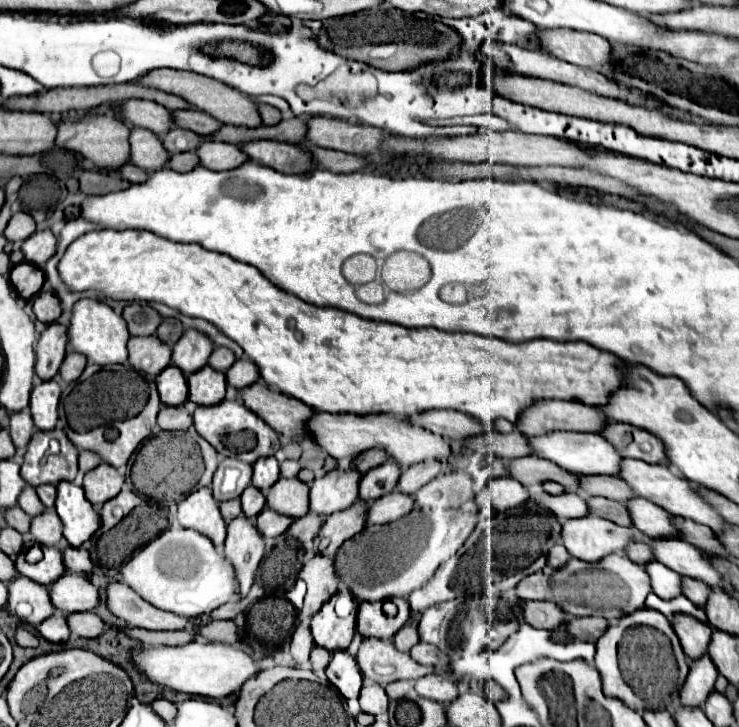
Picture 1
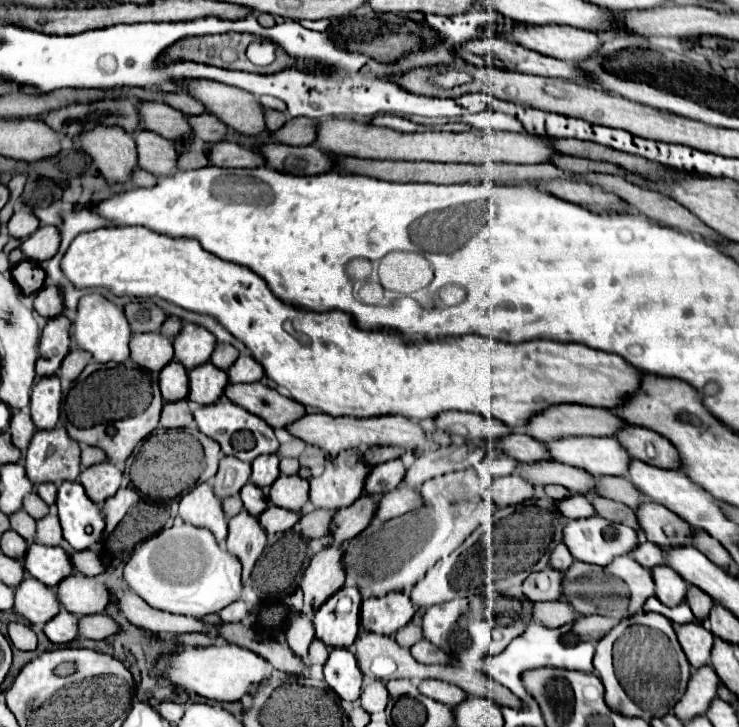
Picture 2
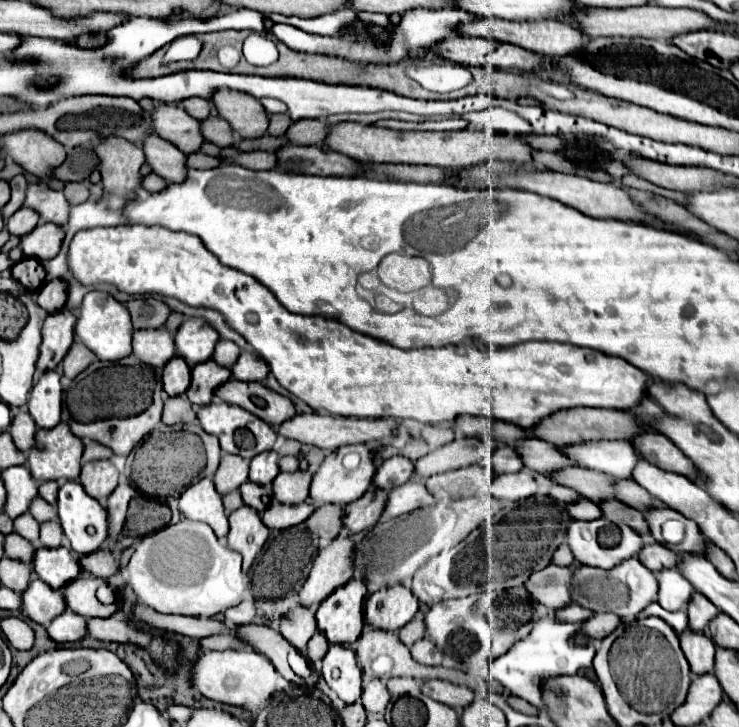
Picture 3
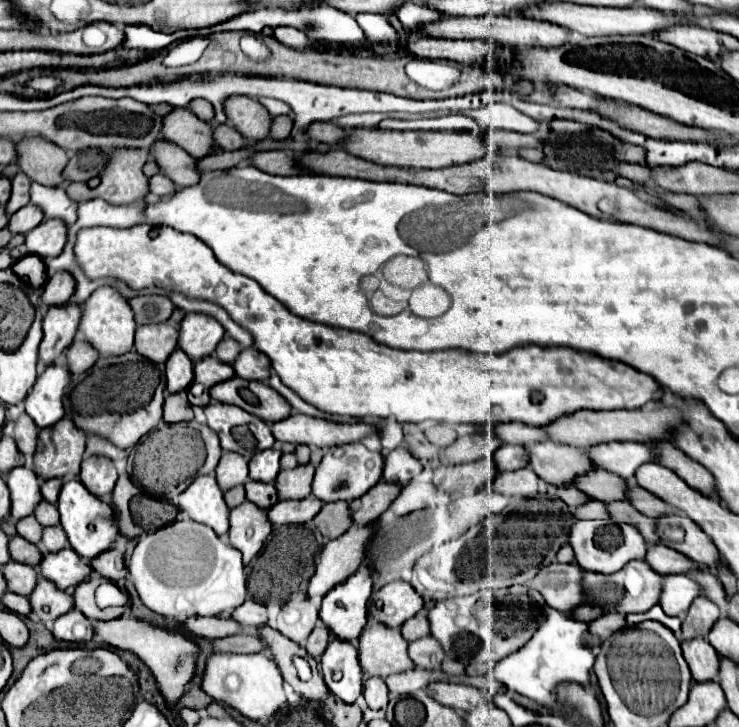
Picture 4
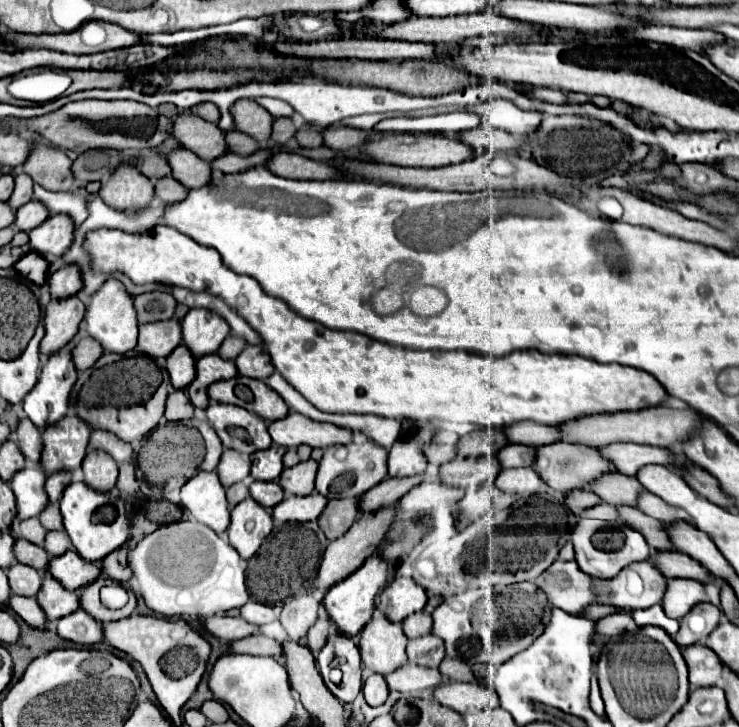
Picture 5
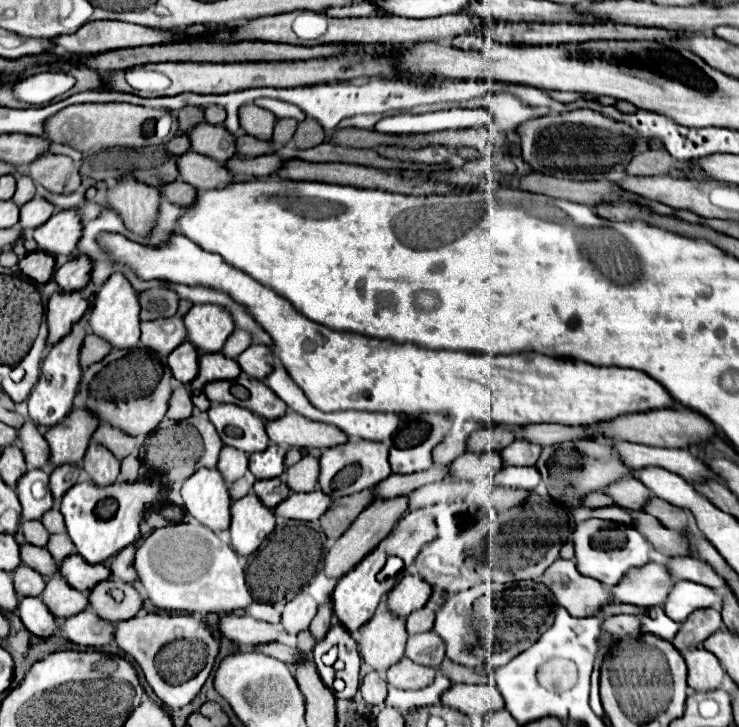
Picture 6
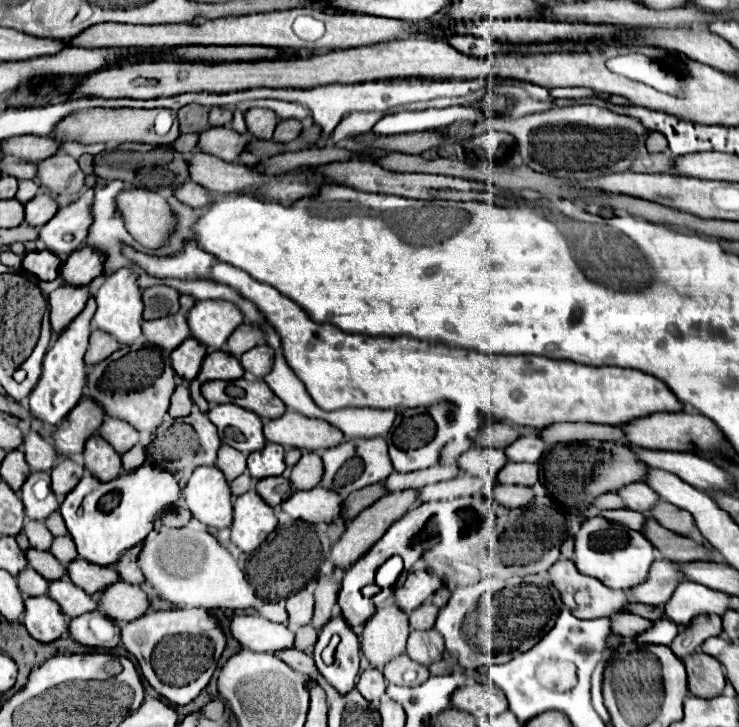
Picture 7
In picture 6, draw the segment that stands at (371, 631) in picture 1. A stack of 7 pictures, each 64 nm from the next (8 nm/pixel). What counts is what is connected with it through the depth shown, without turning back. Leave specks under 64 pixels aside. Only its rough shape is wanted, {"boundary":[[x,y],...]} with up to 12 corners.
{"boundary":[[406,574],[388,592],[386,606],[406,618],[430,598],[428,584],[406,590]]}

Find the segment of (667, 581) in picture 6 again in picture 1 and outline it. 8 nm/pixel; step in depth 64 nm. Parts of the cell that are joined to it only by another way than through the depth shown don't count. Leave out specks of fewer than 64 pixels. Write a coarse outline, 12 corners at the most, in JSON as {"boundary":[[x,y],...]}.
{"boundary":[[624,554],[554,570],[550,600],[570,616],[618,620],[652,592]]}

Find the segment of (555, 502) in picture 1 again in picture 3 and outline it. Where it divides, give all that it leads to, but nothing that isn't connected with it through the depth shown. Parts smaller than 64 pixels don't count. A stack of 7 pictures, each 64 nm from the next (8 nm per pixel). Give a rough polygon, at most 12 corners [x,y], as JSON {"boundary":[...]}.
{"boundary":[[580,498],[564,508],[574,520],[602,516],[598,504]]}

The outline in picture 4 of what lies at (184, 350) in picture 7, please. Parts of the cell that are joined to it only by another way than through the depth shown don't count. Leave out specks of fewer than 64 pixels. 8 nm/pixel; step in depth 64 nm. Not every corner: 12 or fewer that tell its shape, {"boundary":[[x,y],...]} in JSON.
{"boundary":[[176,350],[166,362],[166,388],[170,394],[190,386],[192,362]]}

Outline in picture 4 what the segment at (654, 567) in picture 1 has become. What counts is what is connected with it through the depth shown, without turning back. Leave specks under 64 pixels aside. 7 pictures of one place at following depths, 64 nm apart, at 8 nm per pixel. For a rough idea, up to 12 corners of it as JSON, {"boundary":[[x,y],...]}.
{"boundary":[[686,574],[662,580],[660,606],[684,616],[702,588]]}

